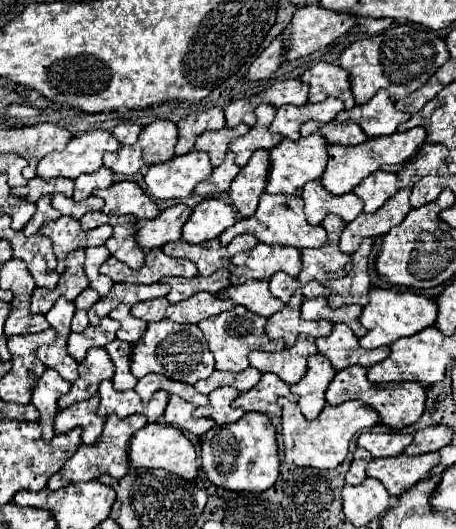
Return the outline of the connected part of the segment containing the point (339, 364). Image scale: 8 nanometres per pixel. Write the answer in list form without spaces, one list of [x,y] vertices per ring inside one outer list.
[[[334,325],[332,333],[328,337],[320,337],[316,339],[316,347],[318,353],[326,355],[334,369],[346,369],[350,365],[364,365],[364,367],[372,367],[378,361],[384,361],[390,355],[388,347],[378,347],[378,349],[364,349],[360,347],[358,339],[352,335],[348,325]]]

